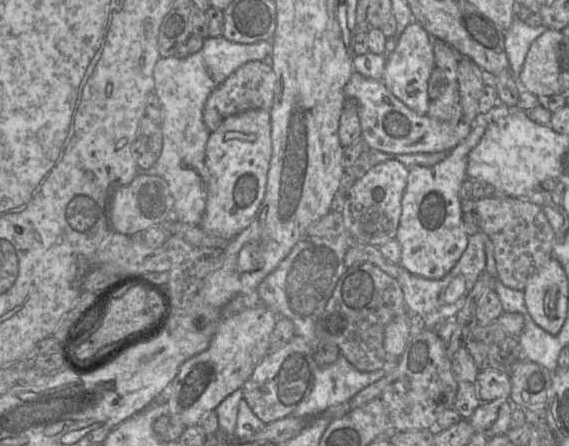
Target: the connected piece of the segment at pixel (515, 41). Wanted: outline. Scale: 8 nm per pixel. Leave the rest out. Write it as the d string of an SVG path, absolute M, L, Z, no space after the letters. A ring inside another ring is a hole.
M514 19L505 30L505 51L512 73L517 77L522 68L531 44L545 33L544 25L529 26L520 19Z

